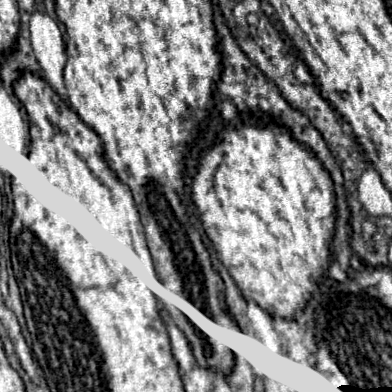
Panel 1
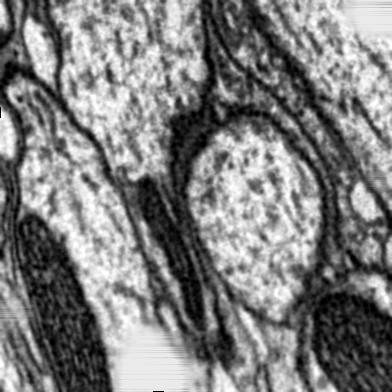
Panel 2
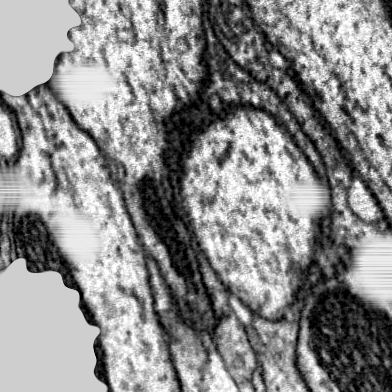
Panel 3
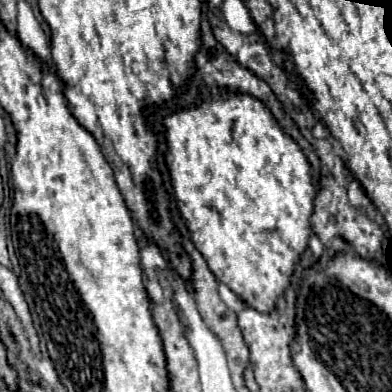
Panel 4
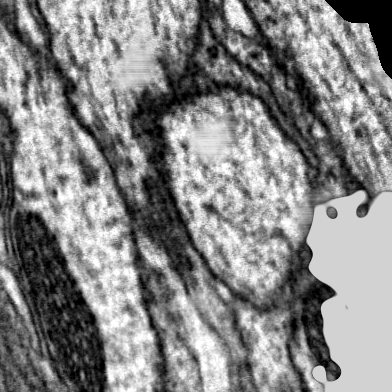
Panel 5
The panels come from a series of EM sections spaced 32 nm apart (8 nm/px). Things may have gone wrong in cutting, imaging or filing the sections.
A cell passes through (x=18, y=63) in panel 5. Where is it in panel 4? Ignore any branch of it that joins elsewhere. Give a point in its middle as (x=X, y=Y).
(x=77, y=249)

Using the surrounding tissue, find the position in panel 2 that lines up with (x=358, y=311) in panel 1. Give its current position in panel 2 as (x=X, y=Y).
(x=351, y=319)

